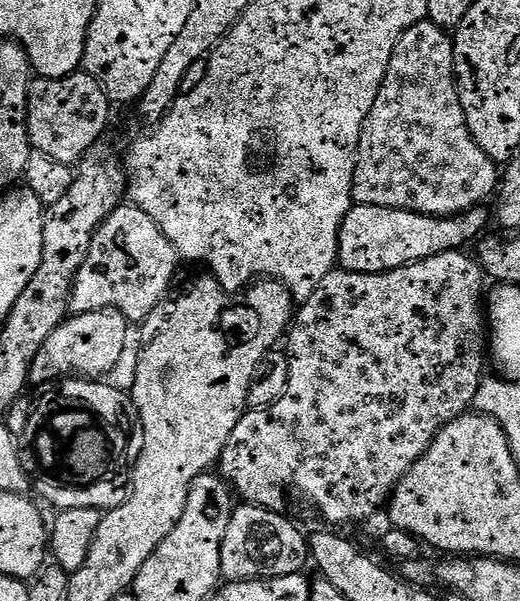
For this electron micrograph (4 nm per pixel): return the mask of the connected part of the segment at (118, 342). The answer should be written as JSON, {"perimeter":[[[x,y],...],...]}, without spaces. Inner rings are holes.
{"perimeter":[[[112,307],[71,315],[49,333],[42,349],[43,367],[31,367],[30,382],[51,385],[64,377],[103,377],[122,361],[127,351],[127,327],[129,320]]]}

